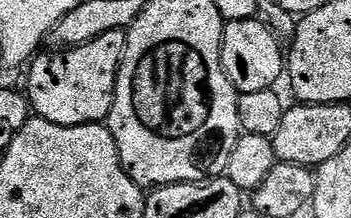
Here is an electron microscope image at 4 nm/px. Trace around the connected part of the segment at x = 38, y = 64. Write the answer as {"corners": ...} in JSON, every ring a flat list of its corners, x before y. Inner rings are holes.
{"corners":[[109,32,88,44,71,46,65,50,54,50,51,56,35,55,29,65,30,92,28,99,33,115,39,120,47,120,60,126,80,126,105,121,112,110,114,84,118,80,118,68,122,65,122,51,126,48,126,32]]}

